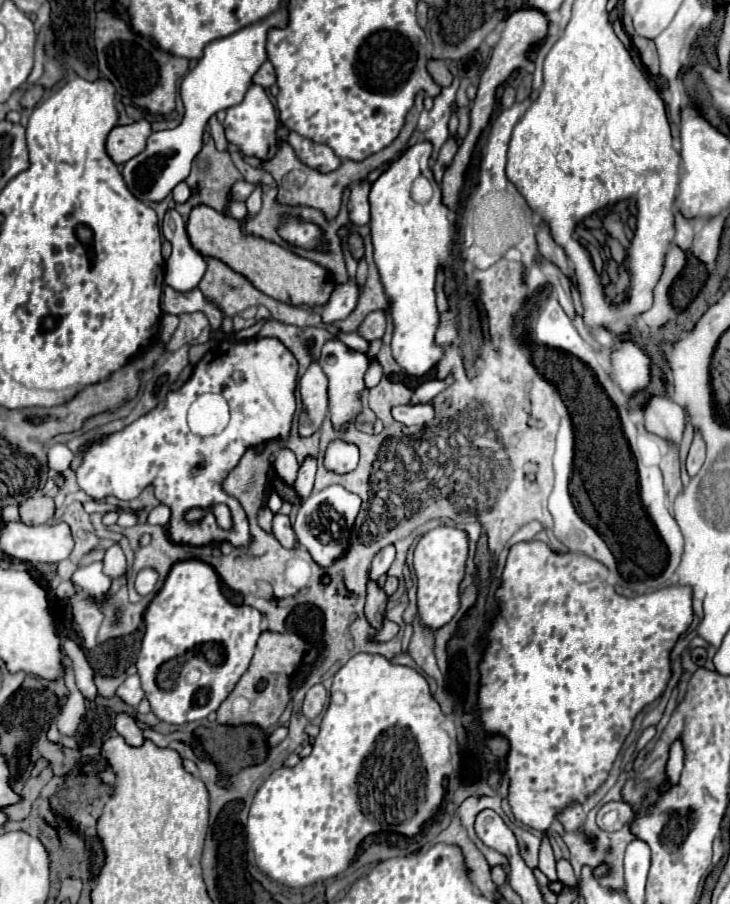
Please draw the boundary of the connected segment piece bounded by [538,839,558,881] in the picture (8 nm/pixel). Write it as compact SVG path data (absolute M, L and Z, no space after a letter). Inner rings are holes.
M546 839L546 843L542 843L540 847L540 863L538 863L538 869L548 877L548 881L556 881L556 861L554 861L554 855L552 855L552 847Z

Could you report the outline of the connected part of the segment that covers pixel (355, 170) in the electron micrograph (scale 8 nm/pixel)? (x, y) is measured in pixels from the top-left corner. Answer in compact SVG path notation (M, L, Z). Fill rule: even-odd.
M420 91L420 93L416 95L416 103L414 103L414 107L412 107L410 113L408 113L406 125L404 125L404 129L400 131L398 139L394 139L394 143L390 143L390 147L386 147L386 149L370 155L370 159L364 159L362 163L350 163L348 159L344 159L344 161L340 163L340 167L338 167L336 171L330 171L330 173L320 173L320 171L316 171L316 169L306 167L304 163L298 161L298 157L294 155L294 149L292 149L288 143L282 143L282 147L278 149L278 155L276 155L270 163L262 163L264 169L266 169L266 171L274 177L274 181L278 183L278 201L284 203L284 205L308 205L308 207L316 207L316 209L324 211L328 219L336 217L336 213L338 213L338 209L340 209L340 195L342 195L344 187L348 187L348 185L354 183L354 181L362 181L368 173L372 173L374 169L382 167L382 165L388 163L390 159L394 159L394 157L408 145L408 141L410 141L410 137L412 137L412 133L414 133L414 129L416 129L418 115L420 115L420 111L424 109L422 101L424 101L424 91Z

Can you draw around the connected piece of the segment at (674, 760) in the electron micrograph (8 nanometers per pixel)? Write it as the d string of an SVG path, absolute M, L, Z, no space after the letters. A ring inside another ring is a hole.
M674 743L674 747L670 749L670 763L666 765L666 775L670 775L670 779L678 779L680 771L682 771L682 747Z

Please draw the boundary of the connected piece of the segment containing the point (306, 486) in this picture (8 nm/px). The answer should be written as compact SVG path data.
M308 457L304 465L298 471L298 477L294 481L294 491L298 493L300 499L306 499L312 493L314 487L314 475L316 475L316 459Z

